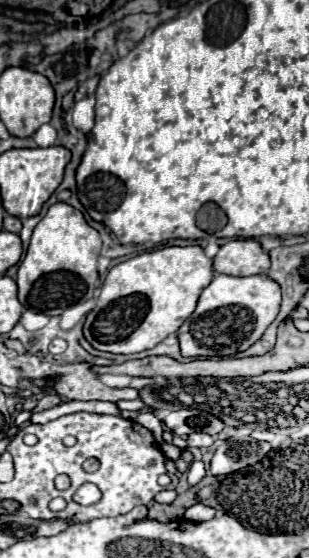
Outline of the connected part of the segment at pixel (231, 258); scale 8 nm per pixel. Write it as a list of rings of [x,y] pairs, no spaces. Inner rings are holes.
[[[232,239],[214,257],[214,271],[236,277],[266,273],[268,267],[270,257],[256,239]]]

